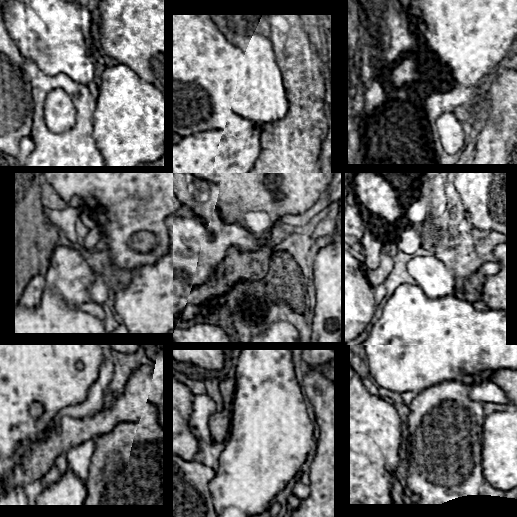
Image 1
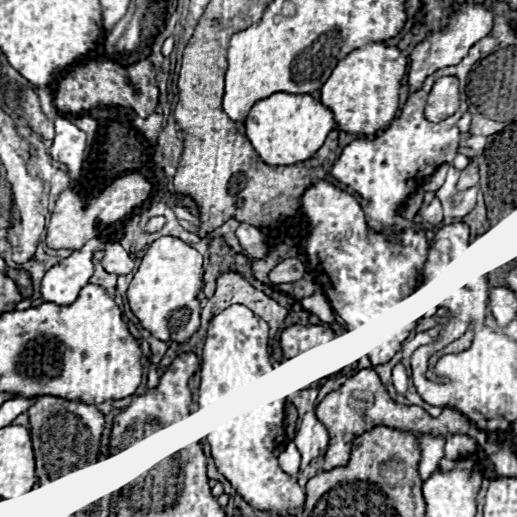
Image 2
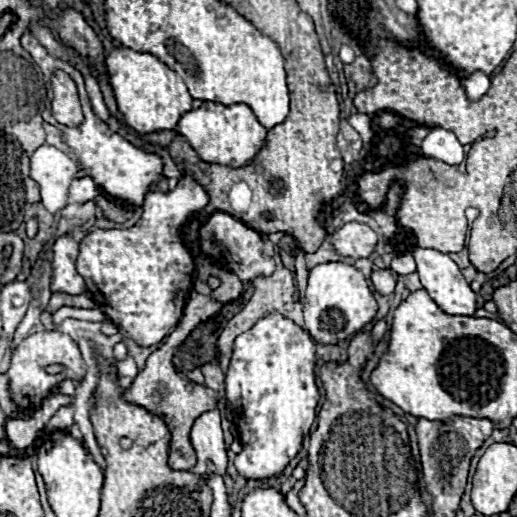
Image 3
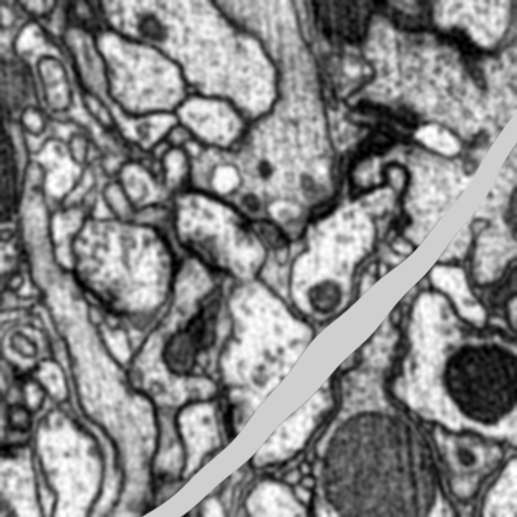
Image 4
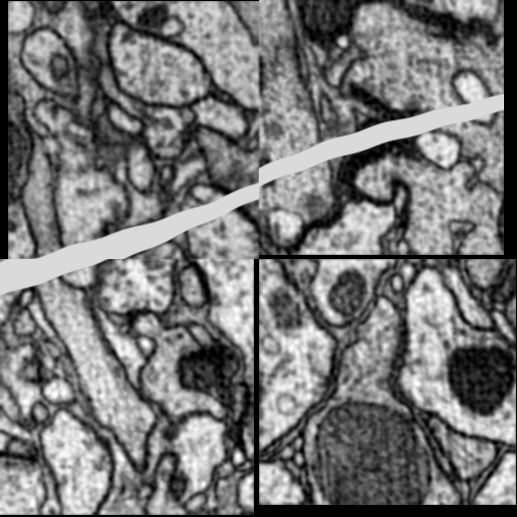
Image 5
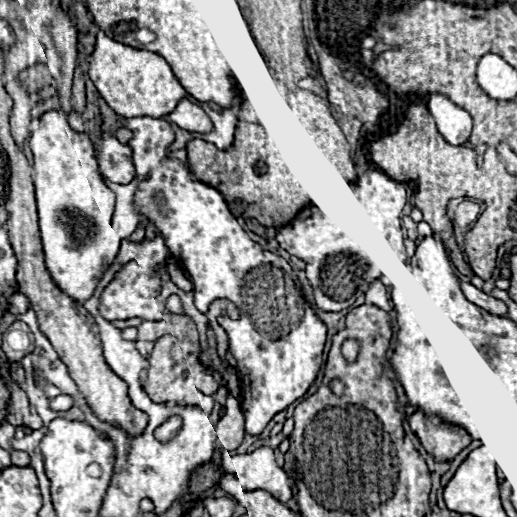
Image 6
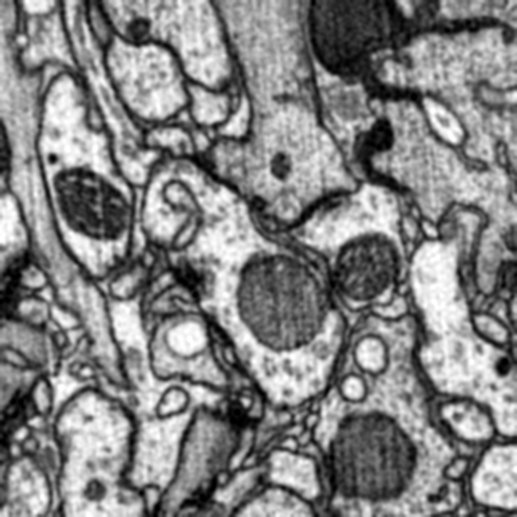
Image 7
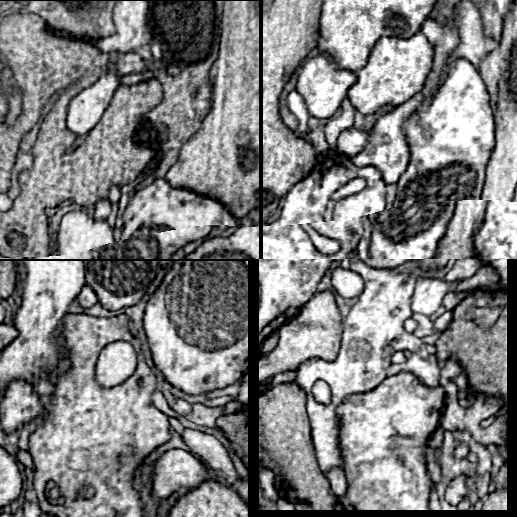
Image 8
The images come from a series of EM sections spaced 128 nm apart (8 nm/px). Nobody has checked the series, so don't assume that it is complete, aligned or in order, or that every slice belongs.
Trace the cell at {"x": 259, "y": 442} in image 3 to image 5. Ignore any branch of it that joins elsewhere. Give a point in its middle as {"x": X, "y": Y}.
{"x": 289, "y": 367}

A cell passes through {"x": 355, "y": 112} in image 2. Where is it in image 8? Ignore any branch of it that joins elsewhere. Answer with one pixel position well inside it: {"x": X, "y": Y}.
{"x": 396, "y": 70}

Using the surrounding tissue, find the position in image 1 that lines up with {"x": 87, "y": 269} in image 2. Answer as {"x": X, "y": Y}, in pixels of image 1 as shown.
{"x": 416, "y": 267}

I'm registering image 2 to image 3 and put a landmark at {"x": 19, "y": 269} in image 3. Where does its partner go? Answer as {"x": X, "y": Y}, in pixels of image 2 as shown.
{"x": 502, "y": 279}

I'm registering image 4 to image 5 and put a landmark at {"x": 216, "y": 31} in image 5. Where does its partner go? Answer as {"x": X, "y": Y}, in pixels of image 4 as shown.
{"x": 204, "y": 38}

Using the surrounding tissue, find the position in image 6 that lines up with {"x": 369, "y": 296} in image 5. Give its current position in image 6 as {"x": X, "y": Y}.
{"x": 353, "y": 292}

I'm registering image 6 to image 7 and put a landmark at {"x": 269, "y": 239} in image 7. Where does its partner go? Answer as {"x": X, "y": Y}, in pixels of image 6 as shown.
{"x": 253, "y": 236}

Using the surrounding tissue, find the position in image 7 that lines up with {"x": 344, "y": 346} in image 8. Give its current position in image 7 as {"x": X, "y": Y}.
{"x": 150, "y": 352}

